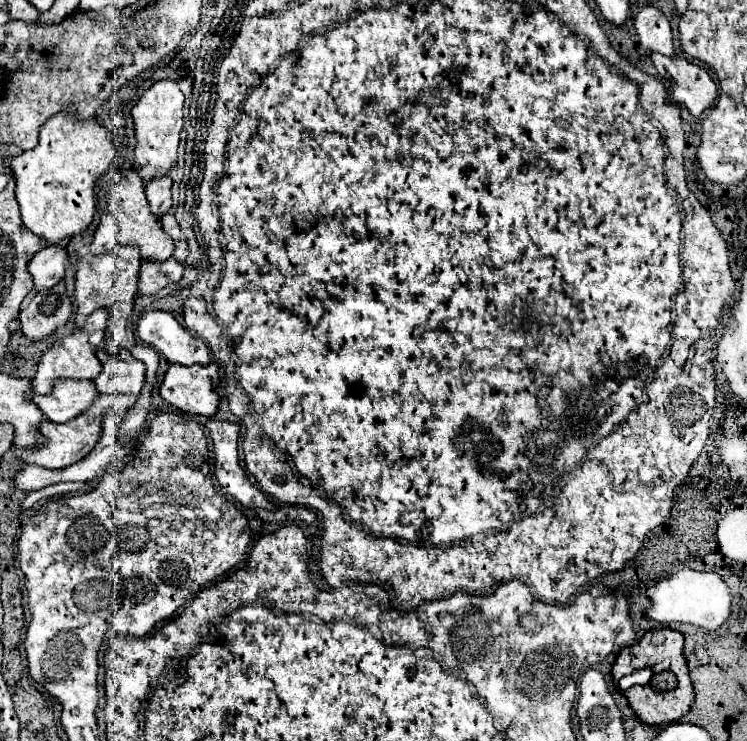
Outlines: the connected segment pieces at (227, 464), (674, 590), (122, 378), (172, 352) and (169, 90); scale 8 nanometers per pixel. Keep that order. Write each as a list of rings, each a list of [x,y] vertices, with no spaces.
[[[209,420],[205,428],[213,440],[215,452],[215,476],[221,484],[221,492],[235,498],[245,508],[269,508],[273,510],[273,502],[249,480],[245,470],[239,466],[237,442],[239,442],[239,426],[233,422]]]
[[[685,568],[651,584],[645,594],[651,600],[651,606],[645,610],[645,616],[661,624],[687,622],[693,626],[701,626],[705,630],[717,630],[731,614],[729,588],[715,572],[695,572]]]
[[[99,350],[97,358],[103,366],[101,374],[93,380],[97,392],[103,394],[139,394],[145,382],[145,366],[141,360],[135,360],[127,350],[119,350],[119,354],[109,354],[107,350]]]
[[[149,310],[137,322],[139,338],[155,348],[155,352],[163,354],[171,364],[193,366],[193,364],[209,364],[209,348],[207,344],[191,336],[171,312],[165,310]]]
[[[159,80],[147,88],[141,98],[131,108],[131,118],[135,126],[135,170],[149,182],[149,178],[165,176],[177,162],[179,132],[183,126],[183,92],[175,80]]]

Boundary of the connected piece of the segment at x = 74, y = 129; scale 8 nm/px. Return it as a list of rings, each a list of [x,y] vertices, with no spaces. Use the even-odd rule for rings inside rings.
[[[73,112],[57,114],[49,118],[41,128],[39,128],[39,144],[33,150],[21,152],[19,156],[11,158],[13,174],[17,180],[17,202],[21,206],[21,220],[23,226],[33,232],[35,236],[43,238],[47,246],[57,246],[79,232],[87,230],[95,216],[95,180],[103,176],[111,166],[117,156],[117,148],[113,142],[113,134],[99,126],[95,120],[75,120]]]

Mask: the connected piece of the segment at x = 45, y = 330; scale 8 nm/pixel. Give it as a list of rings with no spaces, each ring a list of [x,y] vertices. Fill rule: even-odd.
[[[59,282],[53,290],[31,296],[27,306],[21,308],[21,332],[29,342],[37,342],[51,336],[57,328],[65,326],[71,312],[73,306],[65,292],[65,284]]]

